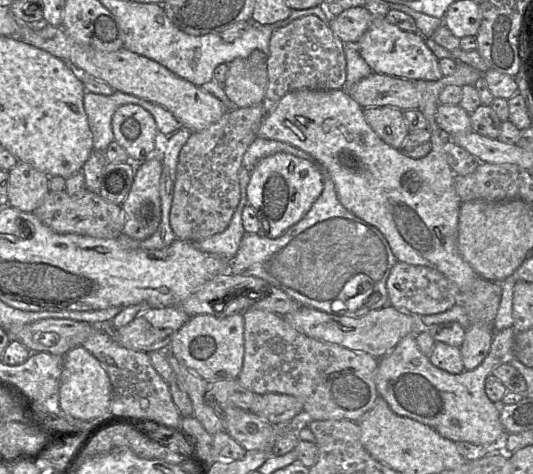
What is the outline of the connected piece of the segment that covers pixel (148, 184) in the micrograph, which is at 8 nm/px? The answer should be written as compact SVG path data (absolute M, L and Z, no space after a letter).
M155 154L135 168L130 192L121 204L123 233L137 240L152 236L161 221L160 178L162 161Z

